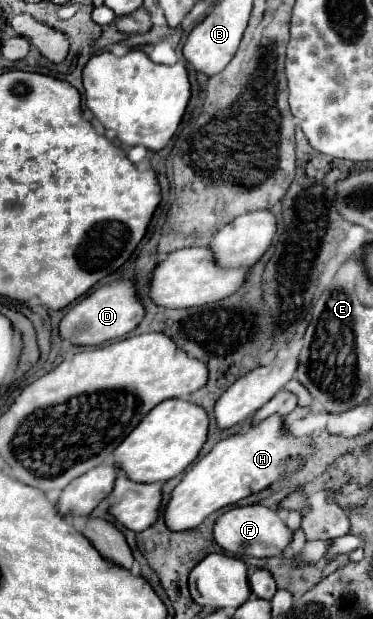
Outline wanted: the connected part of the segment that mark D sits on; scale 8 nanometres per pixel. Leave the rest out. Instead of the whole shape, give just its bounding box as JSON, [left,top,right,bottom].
[60,278,144,344]

